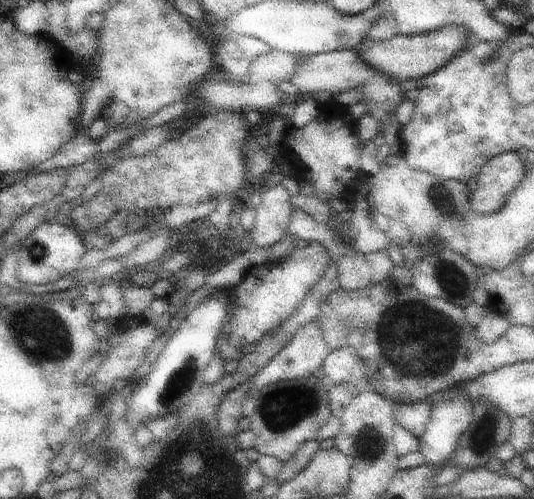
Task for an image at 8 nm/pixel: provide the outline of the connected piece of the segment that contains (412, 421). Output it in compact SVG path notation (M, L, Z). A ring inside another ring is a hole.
M432 399L410 403L410 405L394 405L394 419L398 425L402 425L406 431L412 431L418 439L428 429L432 417Z

